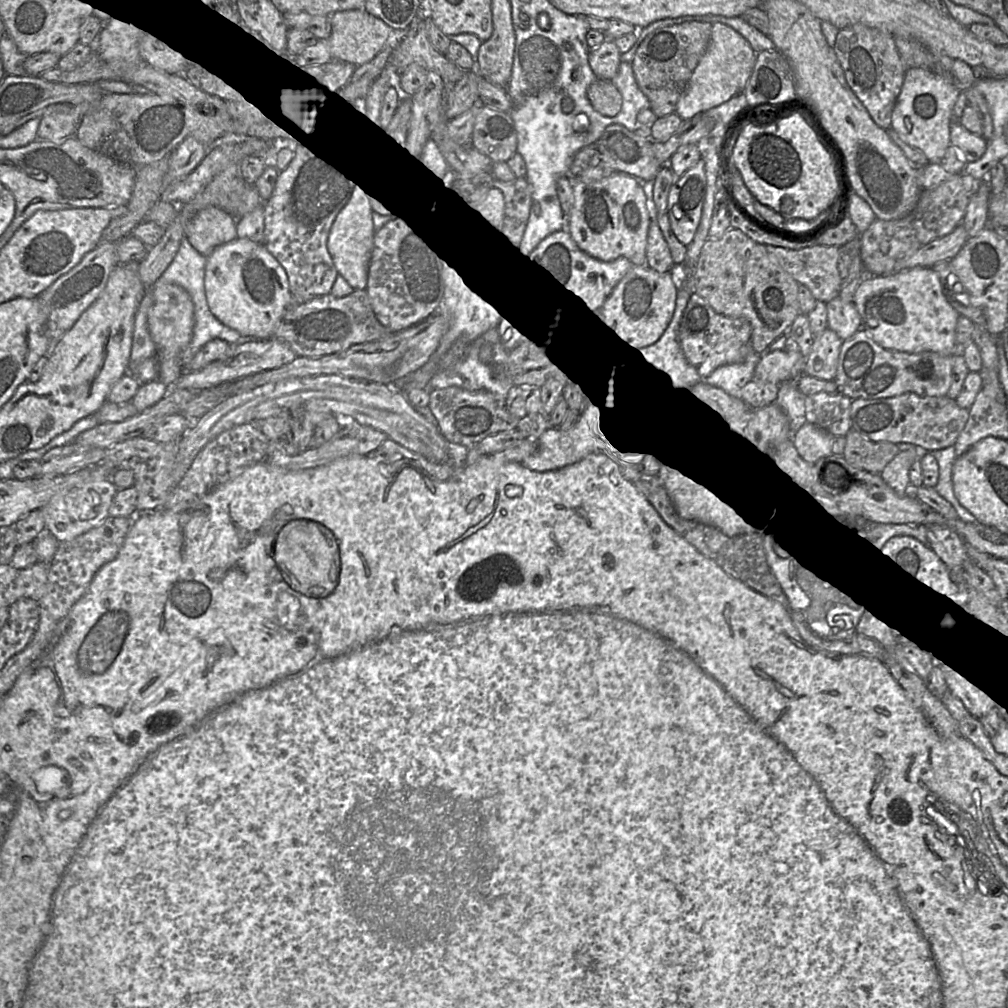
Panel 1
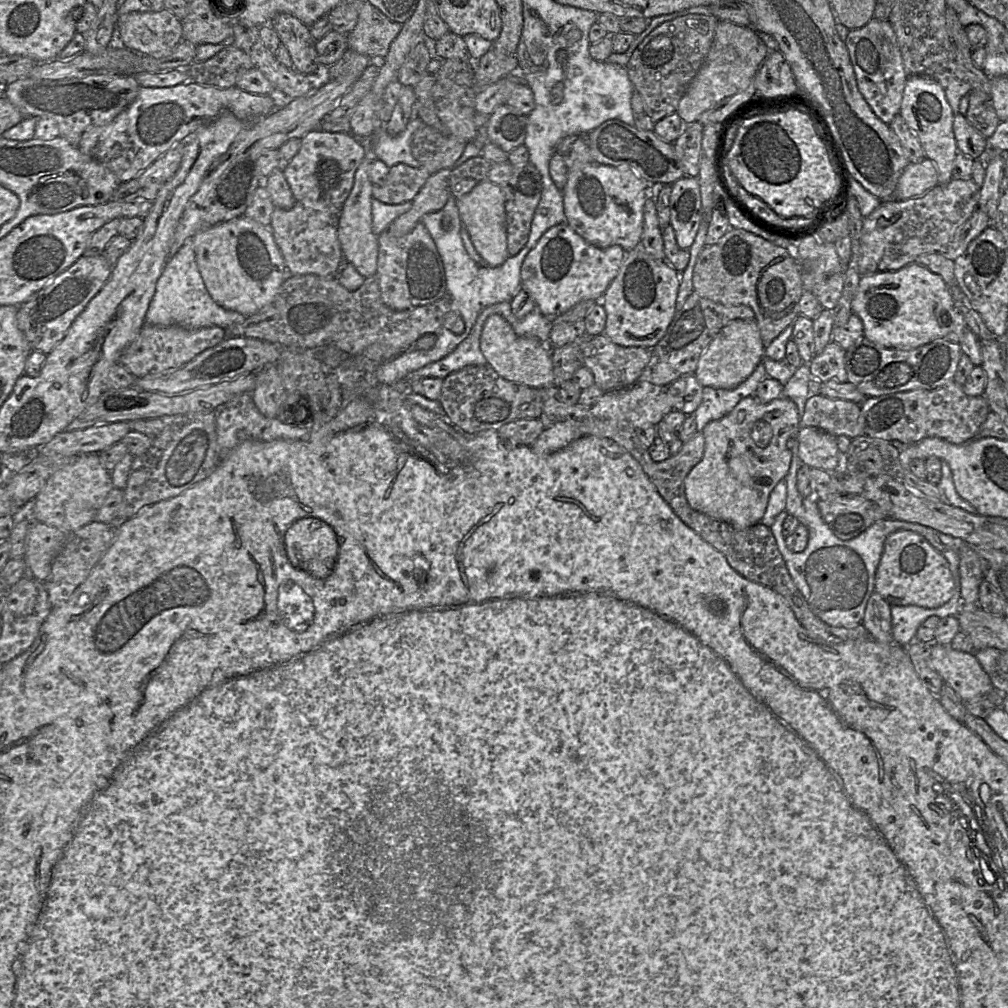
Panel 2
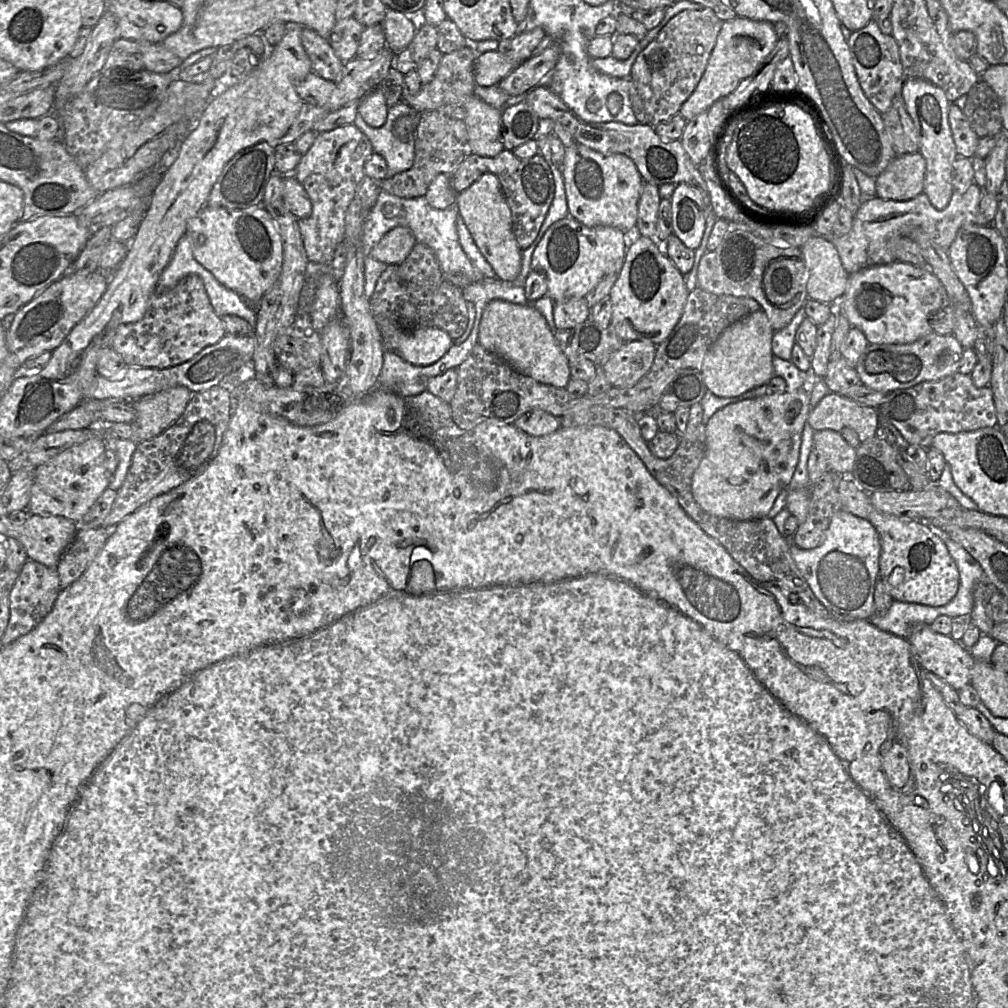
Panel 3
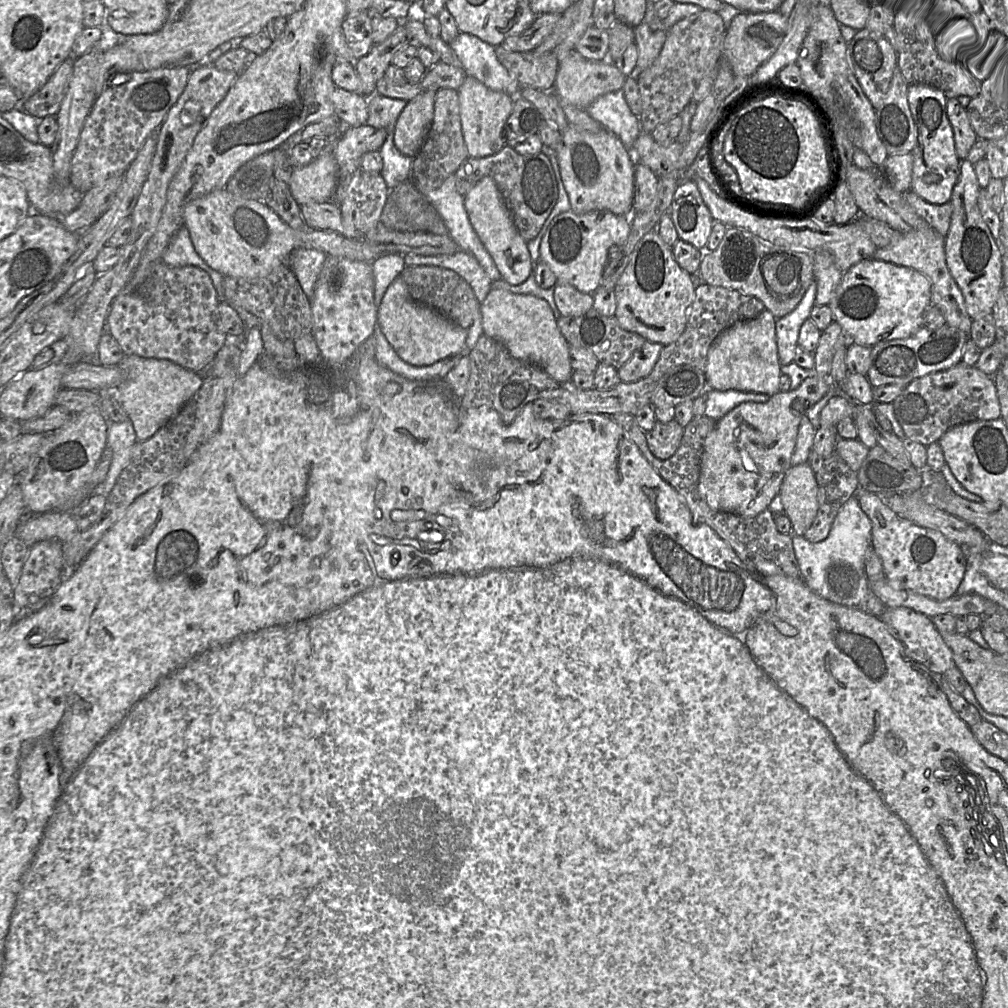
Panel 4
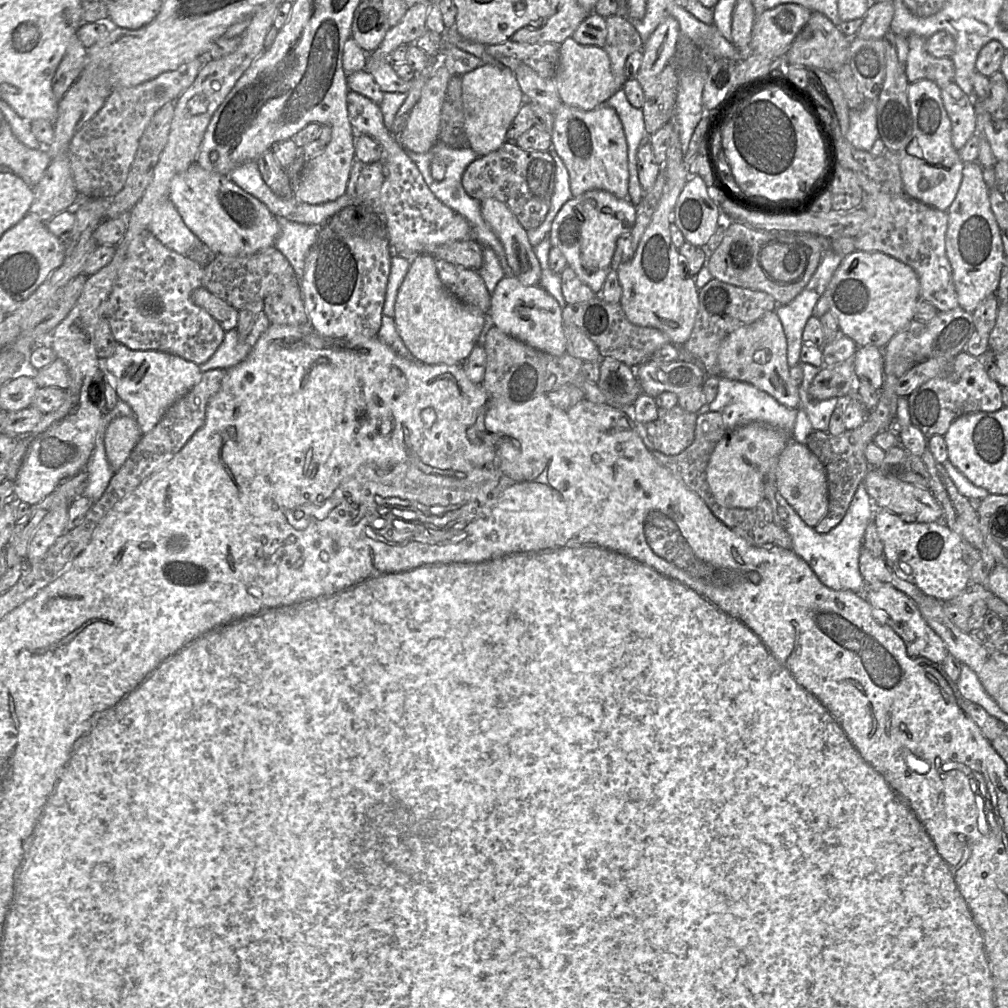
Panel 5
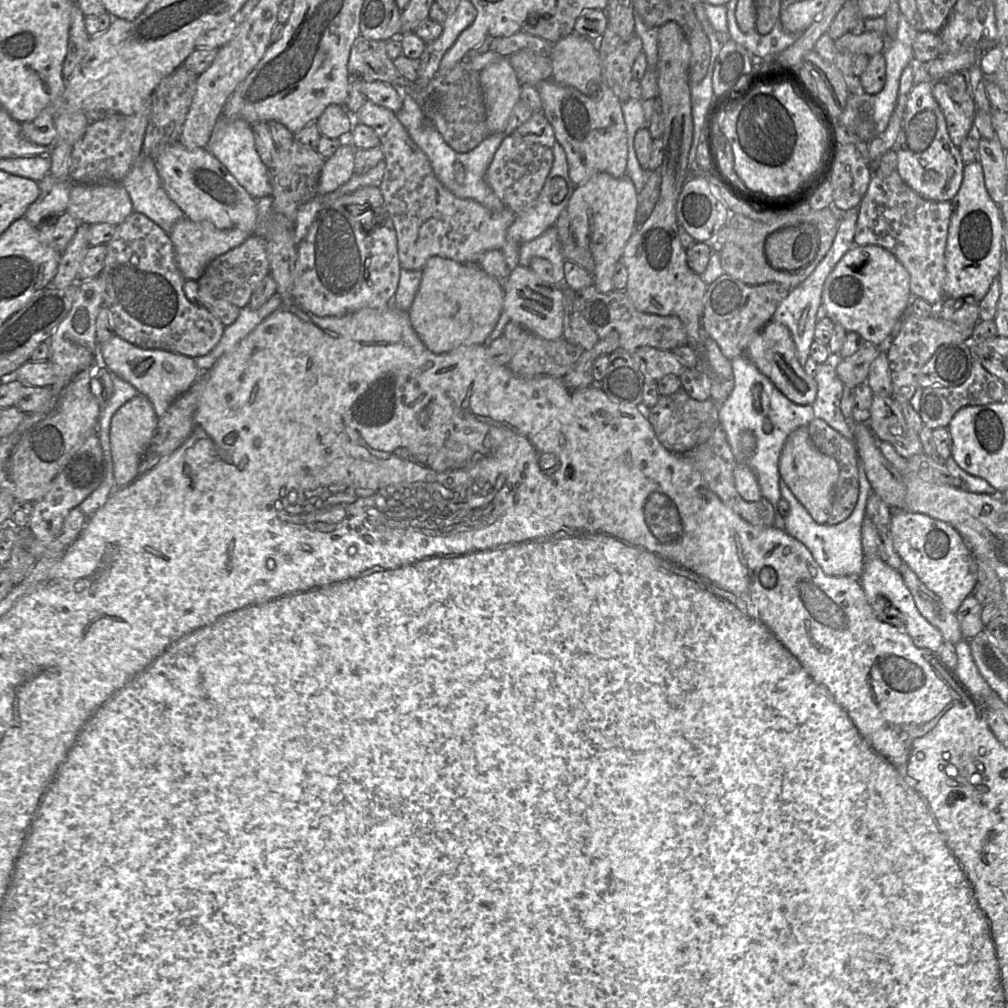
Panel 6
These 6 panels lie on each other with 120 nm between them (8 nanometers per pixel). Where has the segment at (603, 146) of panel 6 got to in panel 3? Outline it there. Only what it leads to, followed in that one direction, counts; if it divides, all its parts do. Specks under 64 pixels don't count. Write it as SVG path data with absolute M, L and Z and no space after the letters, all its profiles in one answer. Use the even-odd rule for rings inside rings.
M580 143L565 148L563 174L569 216L588 227L610 226L625 234L636 226L644 181L635 163L624 154L603 155Z

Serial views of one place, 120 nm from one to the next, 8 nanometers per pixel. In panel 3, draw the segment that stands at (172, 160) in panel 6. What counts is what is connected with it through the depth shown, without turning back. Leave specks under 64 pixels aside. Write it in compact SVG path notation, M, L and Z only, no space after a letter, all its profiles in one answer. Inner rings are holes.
M264 206L246 209L204 207L187 223L195 259L225 287L256 304L280 277L284 251L276 223ZM398 226L387 232L375 245L369 256L387 265L399 265L410 254L416 243L412 231L404 226Z

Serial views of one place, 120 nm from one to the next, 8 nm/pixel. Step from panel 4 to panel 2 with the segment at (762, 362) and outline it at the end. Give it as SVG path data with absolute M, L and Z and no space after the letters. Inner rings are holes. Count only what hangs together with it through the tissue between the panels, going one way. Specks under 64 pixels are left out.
M755 319L732 320L709 343L694 372L703 387L734 389L743 383L763 361L765 346Z

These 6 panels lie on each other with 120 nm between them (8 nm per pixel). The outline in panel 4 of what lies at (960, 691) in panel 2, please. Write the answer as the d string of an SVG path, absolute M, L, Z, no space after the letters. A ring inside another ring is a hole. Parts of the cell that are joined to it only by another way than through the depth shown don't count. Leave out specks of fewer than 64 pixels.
M887 607L880 618L897 632L904 645L905 655L909 659L940 675L944 675L947 670L955 666L952 651L929 617L906 607Z

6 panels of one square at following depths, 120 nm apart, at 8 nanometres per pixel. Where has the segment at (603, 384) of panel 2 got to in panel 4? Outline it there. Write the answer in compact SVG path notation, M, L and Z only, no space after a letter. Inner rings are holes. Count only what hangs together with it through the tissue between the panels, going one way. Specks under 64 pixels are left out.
M646 341L632 357L617 369L621 382L636 382L648 376L657 363L664 345Z

